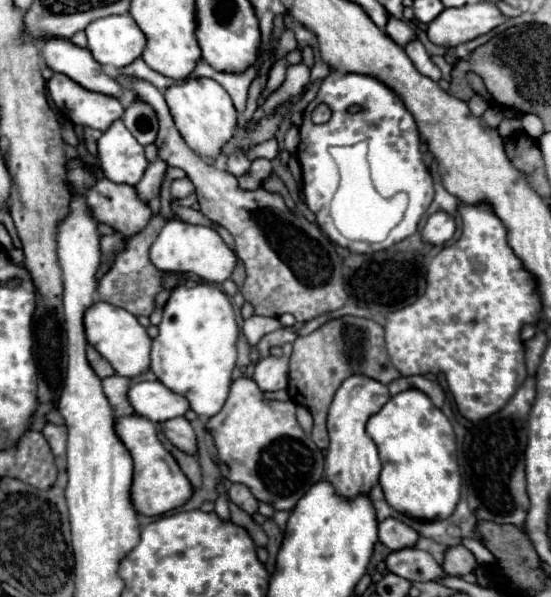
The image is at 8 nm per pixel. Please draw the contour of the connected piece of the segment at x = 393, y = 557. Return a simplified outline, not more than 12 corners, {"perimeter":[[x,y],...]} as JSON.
{"perimeter":[[427,551],[389,553],[391,573],[409,581],[447,577]]}

